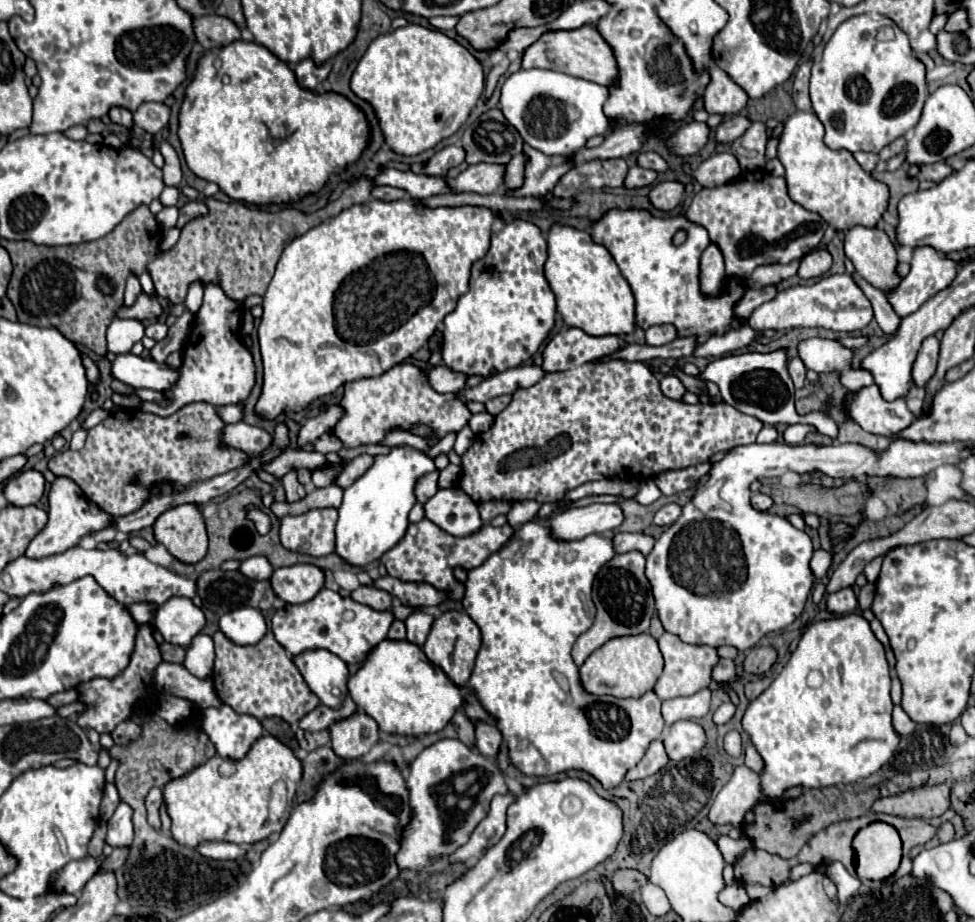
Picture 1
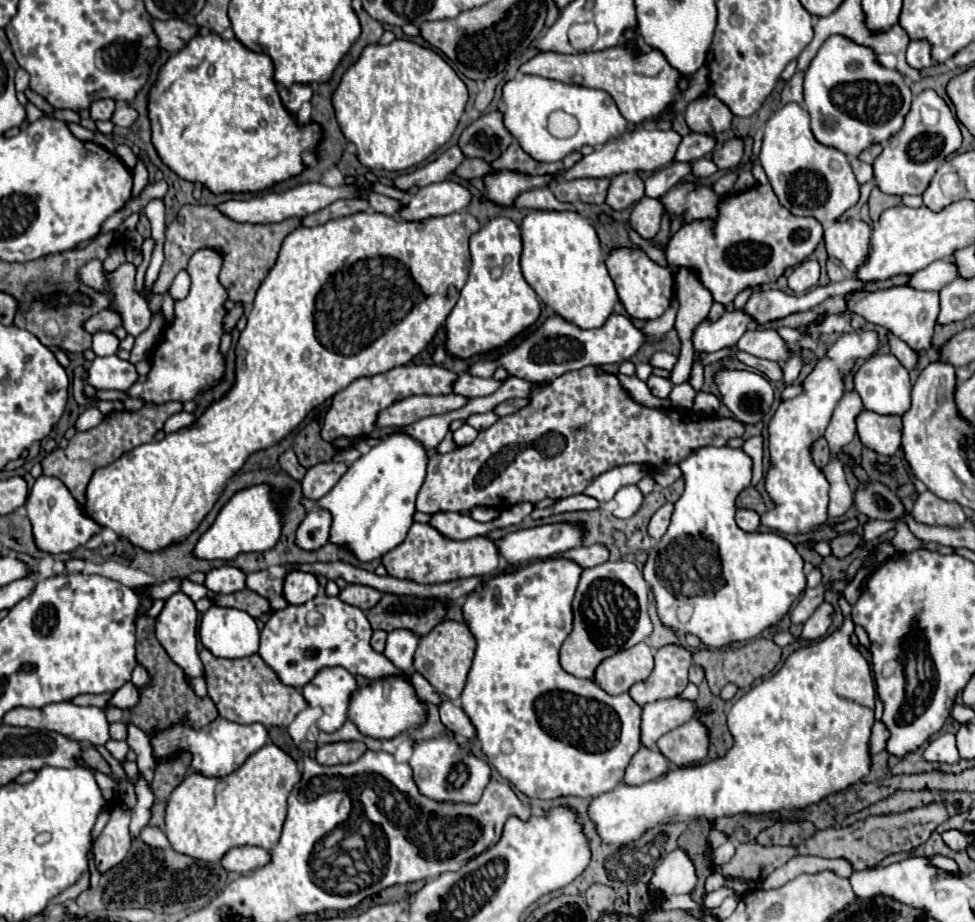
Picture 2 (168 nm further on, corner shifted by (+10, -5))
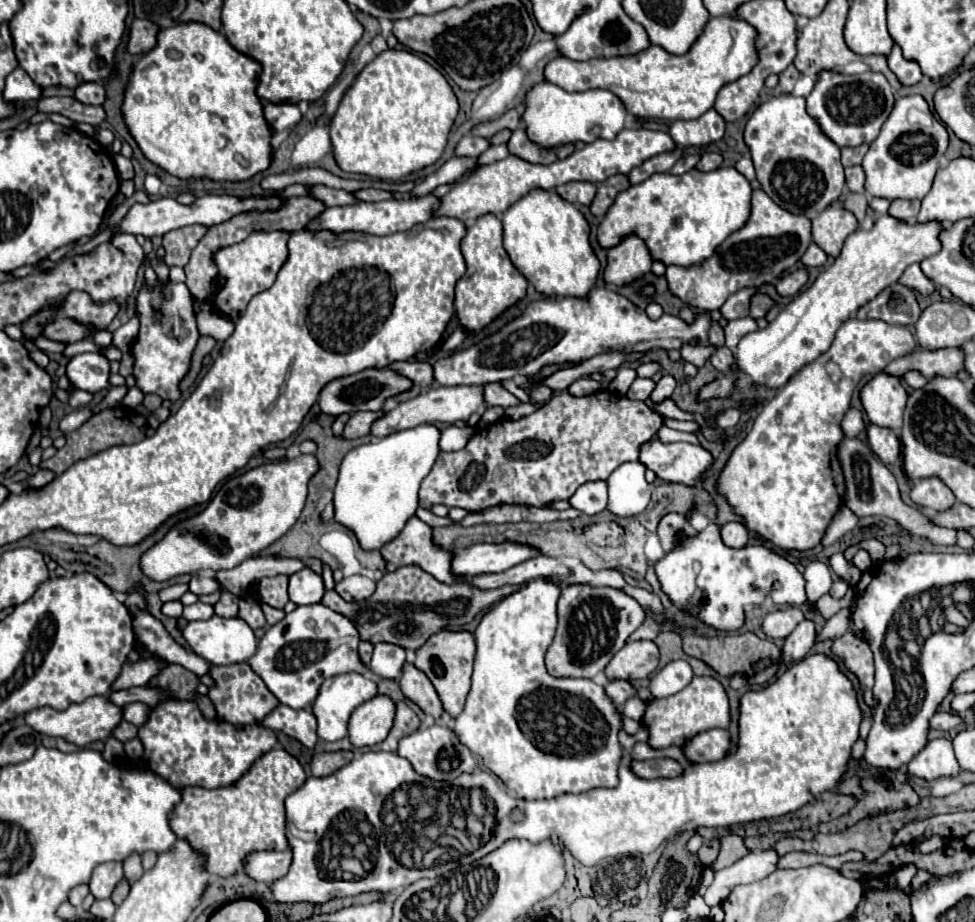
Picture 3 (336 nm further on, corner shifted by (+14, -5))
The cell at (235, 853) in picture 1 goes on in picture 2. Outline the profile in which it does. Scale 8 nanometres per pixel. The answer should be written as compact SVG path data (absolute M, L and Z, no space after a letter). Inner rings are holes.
M241 846L241 848L233 848L225 854L225 858L221 860L221 866L227 872L237 872L237 874L249 874L265 864L269 864L269 850L263 848L255 848L255 846Z

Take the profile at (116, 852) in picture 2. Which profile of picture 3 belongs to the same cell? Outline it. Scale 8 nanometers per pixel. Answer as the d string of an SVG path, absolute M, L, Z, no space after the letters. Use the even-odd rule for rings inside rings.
M103 862L93 870L89 888L95 898L109 898L113 886L123 878L123 864L121 862Z

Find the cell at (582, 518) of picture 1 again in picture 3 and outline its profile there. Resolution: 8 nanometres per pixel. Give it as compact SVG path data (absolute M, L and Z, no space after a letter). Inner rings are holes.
M501 542L501 544L475 544L465 552L455 554L453 572L463 574L467 578L483 574L483 572L505 572L519 562L539 556L541 550L531 544L519 542Z

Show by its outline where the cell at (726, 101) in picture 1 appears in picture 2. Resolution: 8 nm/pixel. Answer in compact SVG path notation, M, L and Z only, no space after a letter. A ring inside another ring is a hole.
M705 96L691 102L685 110L685 122L691 132L719 134L731 128L731 110L715 96Z

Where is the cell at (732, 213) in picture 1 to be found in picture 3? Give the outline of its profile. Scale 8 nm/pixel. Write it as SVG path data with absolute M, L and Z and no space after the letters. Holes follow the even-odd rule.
M753 190L751 216L743 228L735 230L713 252L711 258L695 266L669 264L665 276L671 292L687 306L711 312L721 308L725 300L741 288L757 288L777 280L801 260L811 242L811 220L807 216L789 214L787 210L779 208L763 190Z

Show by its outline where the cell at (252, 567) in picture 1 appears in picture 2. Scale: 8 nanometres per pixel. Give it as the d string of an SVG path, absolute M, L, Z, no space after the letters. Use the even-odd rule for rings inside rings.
M221 566L205 574L203 586L213 594L233 594L245 588L245 574L235 566Z

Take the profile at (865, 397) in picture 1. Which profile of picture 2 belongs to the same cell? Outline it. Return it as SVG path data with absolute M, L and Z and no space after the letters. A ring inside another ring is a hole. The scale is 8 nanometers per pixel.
M863 410L857 418L857 432L863 446L883 456L893 456L901 448L901 418L881 416Z

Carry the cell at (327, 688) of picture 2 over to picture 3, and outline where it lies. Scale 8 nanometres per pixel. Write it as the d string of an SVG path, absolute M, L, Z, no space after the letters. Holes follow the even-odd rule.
M349 672L349 674L341 674L341 676L331 676L327 678L321 688L319 688L319 694L313 702L313 714L317 718L317 736L321 740L327 740L327 742L333 742L333 740L339 740L343 736L347 736L347 722L349 722L349 716L351 712L363 704L365 700L373 698L377 694L377 684L375 680L363 676L363 674L357 674L357 672Z

